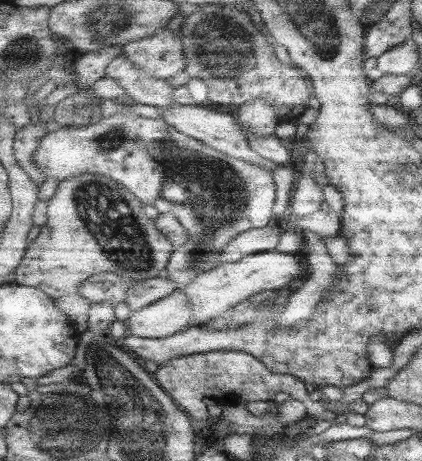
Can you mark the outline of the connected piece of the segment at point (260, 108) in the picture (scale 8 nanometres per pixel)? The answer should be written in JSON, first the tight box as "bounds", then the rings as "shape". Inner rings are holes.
{"bounds":[235,99,284,137],"shape":[[[263,99],[249,101],[241,105],[235,115],[239,123],[258,137],[270,137],[275,135],[276,128],[284,120],[279,117],[275,105],[270,105]]]}

